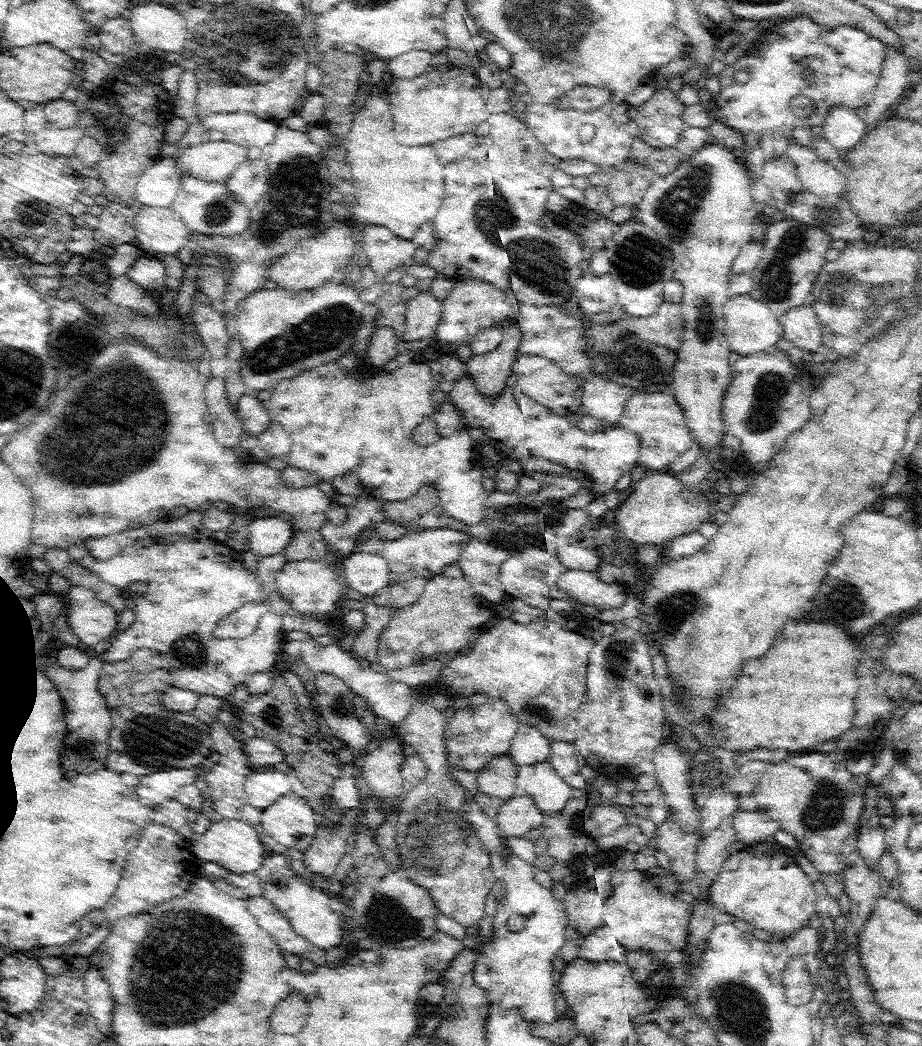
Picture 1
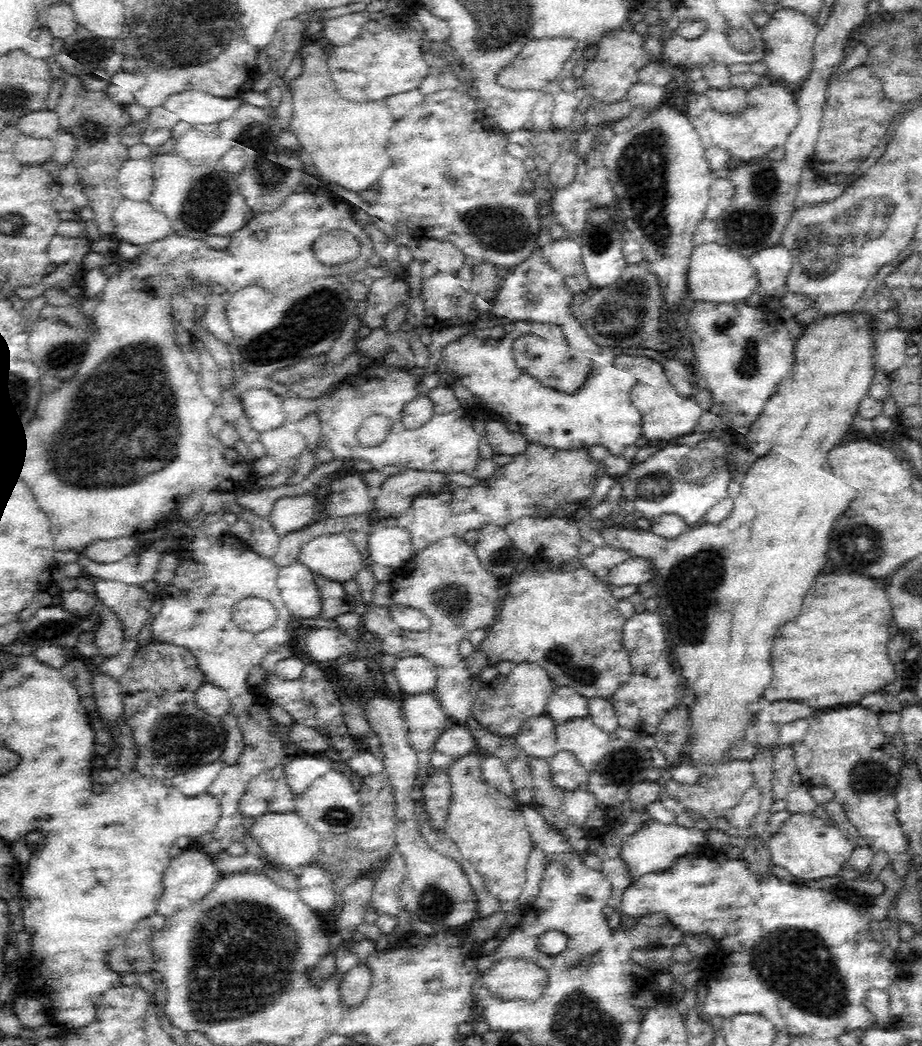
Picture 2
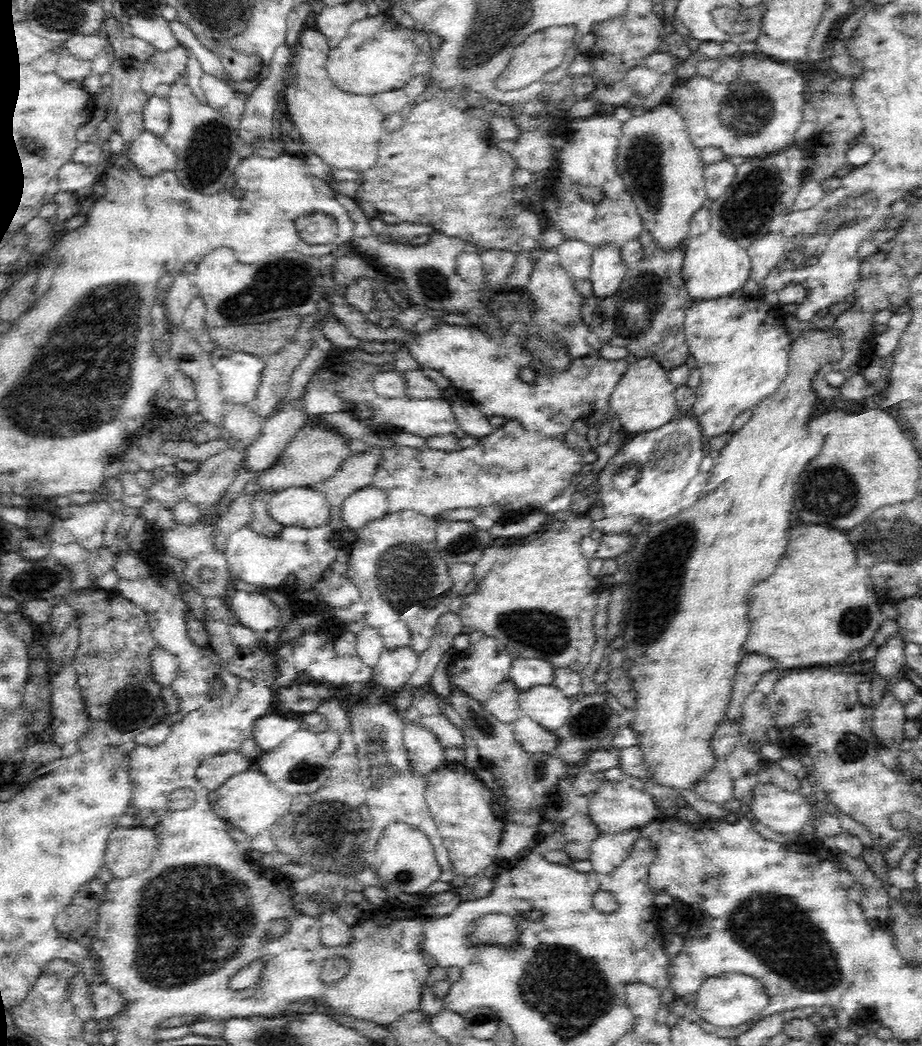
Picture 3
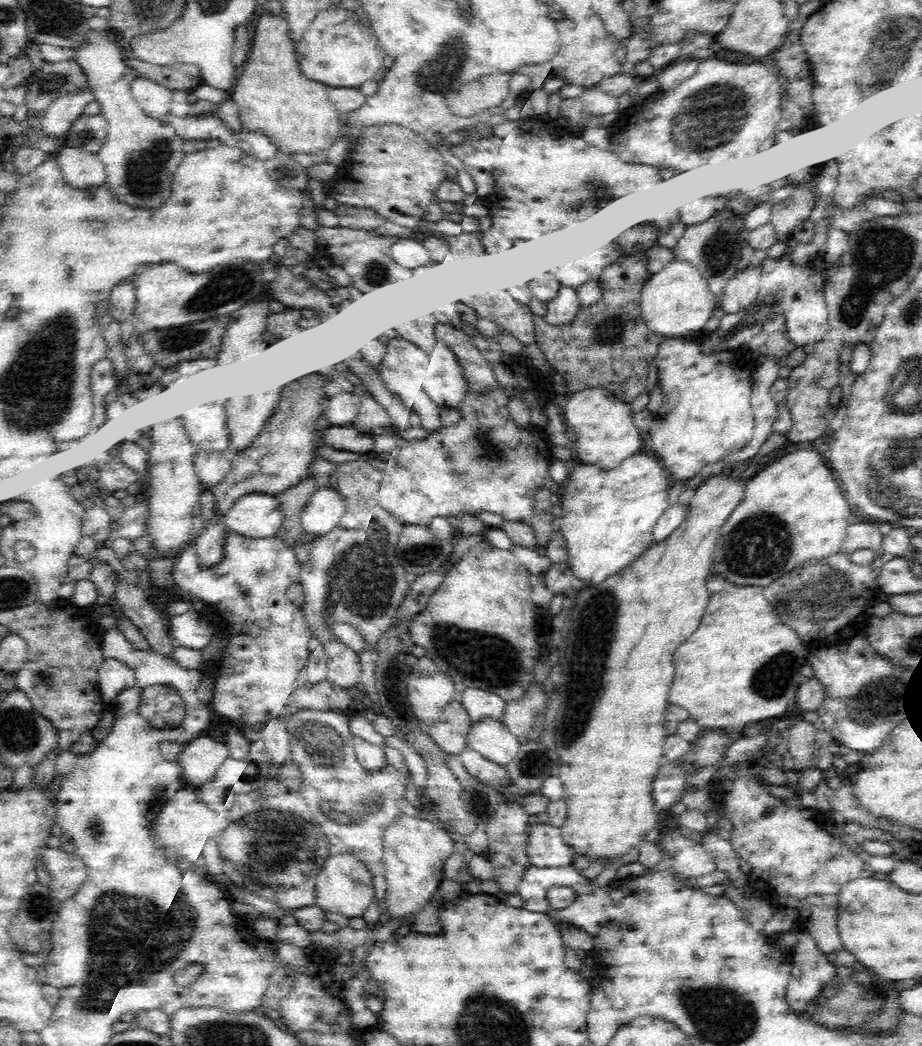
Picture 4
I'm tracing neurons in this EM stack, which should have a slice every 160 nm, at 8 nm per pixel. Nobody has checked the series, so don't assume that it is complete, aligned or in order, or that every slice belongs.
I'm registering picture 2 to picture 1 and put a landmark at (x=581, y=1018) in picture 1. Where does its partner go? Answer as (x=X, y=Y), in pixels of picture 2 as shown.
(x=640, y=971)

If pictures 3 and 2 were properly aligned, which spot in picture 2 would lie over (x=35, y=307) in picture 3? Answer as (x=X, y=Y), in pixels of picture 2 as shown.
(x=68, y=365)

